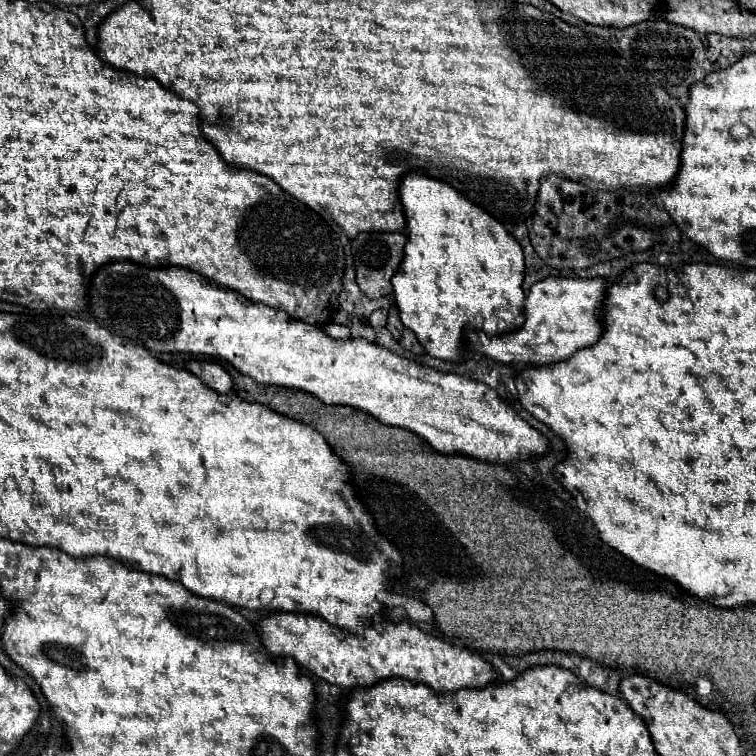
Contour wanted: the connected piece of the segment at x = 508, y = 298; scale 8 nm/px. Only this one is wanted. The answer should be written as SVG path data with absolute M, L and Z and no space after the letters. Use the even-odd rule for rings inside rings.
M420 170L406 172L398 184L398 196L404 208L408 242L398 274L392 278L394 298L400 320L410 328L428 354L442 360L460 360L464 328L480 328L488 336L512 332L524 324L524 254L516 238L488 212L464 198L456 188L426 176Z

